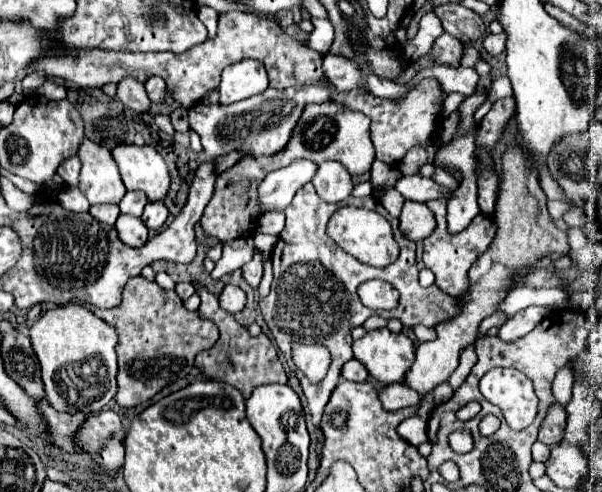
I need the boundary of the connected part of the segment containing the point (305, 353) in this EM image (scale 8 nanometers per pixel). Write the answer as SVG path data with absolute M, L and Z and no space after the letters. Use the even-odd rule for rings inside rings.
M293 344L293 362L295 366L313 382L321 382L329 370L331 364L331 352L329 348L321 344Z

